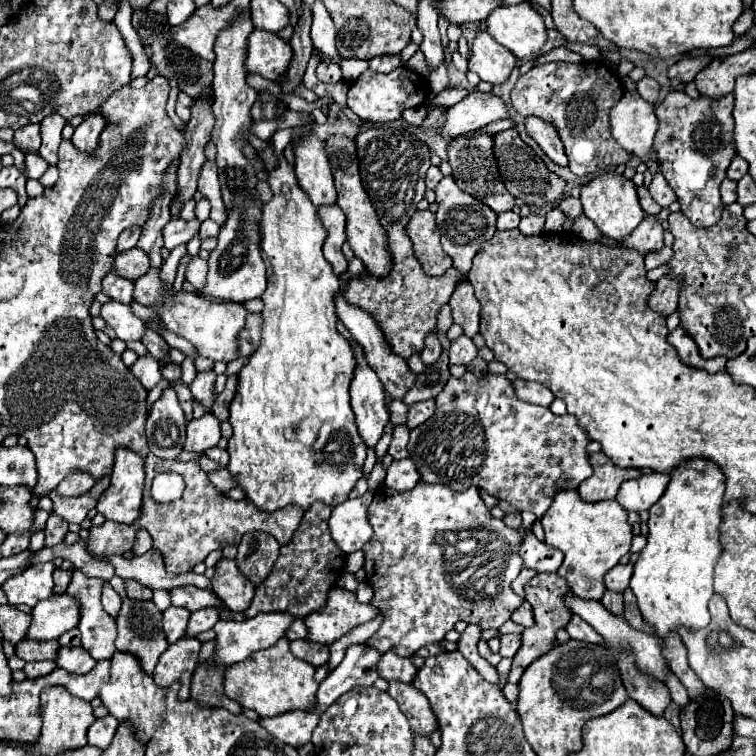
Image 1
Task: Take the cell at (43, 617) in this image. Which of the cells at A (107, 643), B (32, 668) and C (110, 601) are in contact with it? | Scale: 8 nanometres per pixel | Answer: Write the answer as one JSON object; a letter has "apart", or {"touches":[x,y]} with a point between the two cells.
{"A":{"touches":[77,605]},"B":"apart","C":"apart"}

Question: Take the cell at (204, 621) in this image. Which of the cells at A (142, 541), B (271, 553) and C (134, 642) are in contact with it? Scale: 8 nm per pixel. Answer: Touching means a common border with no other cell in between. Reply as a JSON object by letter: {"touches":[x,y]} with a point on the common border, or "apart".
{"A":"apart","B":"apart","C":"apart"}

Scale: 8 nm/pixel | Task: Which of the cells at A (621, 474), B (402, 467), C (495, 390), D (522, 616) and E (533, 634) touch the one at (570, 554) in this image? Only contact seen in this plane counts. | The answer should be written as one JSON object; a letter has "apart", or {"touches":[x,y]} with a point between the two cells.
{"A":{"touches":[591,502]},"B":"apart","C":{"touches":[553,498]},"D":"apart","E":{"touches":[564,580]}}

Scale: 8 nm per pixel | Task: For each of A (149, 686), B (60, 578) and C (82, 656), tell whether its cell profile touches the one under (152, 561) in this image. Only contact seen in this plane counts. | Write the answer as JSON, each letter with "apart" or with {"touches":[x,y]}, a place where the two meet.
{"A":"apart","B":"apart","C":"apart"}

